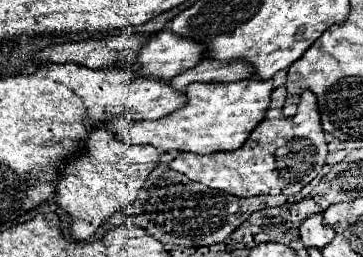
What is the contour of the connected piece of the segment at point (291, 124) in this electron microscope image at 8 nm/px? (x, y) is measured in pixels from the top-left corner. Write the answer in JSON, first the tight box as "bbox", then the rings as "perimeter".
{"bbox":[169,87,327,197],"perimeter":[[[277,87],[271,93],[271,103],[265,119],[253,129],[243,147],[235,151],[217,151],[209,155],[179,153],[169,167],[187,175],[191,181],[199,181],[207,187],[227,191],[239,197],[253,195],[291,195],[301,191],[323,167],[327,155],[327,143],[323,137],[317,101],[311,91],[301,93],[297,115],[283,117],[281,109],[285,103],[285,87]]]}

